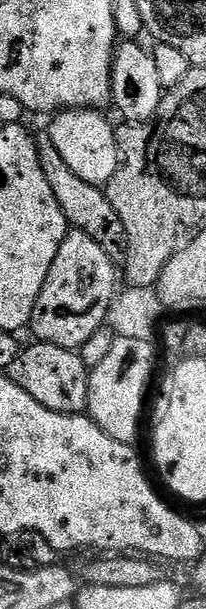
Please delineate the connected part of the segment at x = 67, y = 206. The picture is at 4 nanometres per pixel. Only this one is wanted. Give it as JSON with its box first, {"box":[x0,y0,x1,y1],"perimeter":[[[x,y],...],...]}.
{"box":[37,137,128,264],"perimeter":[[[39,137],[37,144],[44,176],[48,176],[48,184],[52,184],[52,192],[67,219],[77,229],[85,230],[86,234],[100,244],[100,248],[104,248],[104,252],[113,262],[120,264],[120,244],[128,240],[128,232],[124,232],[124,224],[120,221],[120,216],[116,216],[116,208],[112,208],[107,200],[105,189],[99,188],[93,182],[85,182],[76,172],[72,172],[72,168],[64,164],[64,156],[56,152],[56,144],[52,144],[50,137]]]}

